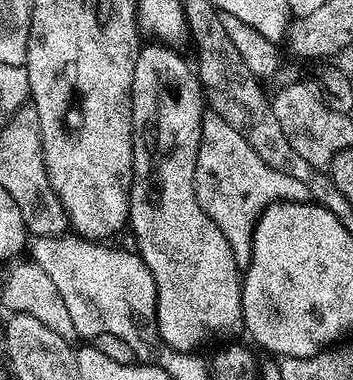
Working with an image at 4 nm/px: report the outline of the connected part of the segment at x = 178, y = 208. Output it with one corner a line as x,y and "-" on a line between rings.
148,41
143,44
138,53
138,61
134,65
134,81
132,82
132,188
128,194
128,221
127,226
130,228
130,233
136,238
135,250
142,257
142,261
150,269
150,273
154,277
154,285
156,286
156,331
160,334
161,343
165,343
167,347
173,347
176,351
187,351
189,353
197,350
196,346
199,343
204,343
207,339
212,339
215,335
228,335
224,337
232,337
235,331
238,333
244,331
244,318
242,317
242,299
240,293
240,284
242,282
241,268
237,267
234,261
234,253
230,253
230,241
226,241
226,237
222,237
222,229
218,229
218,225
214,225
214,221
210,221
210,217
202,209
202,205
198,205
198,197
196,196
196,190
194,189
194,169
196,168
196,158
198,157
198,149
200,148
200,129
201,123
204,120
206,114
206,100
203,91
200,89
200,80
196,78
196,72
193,64
188,63
182,56
176,52
171,46
165,45
160,41

